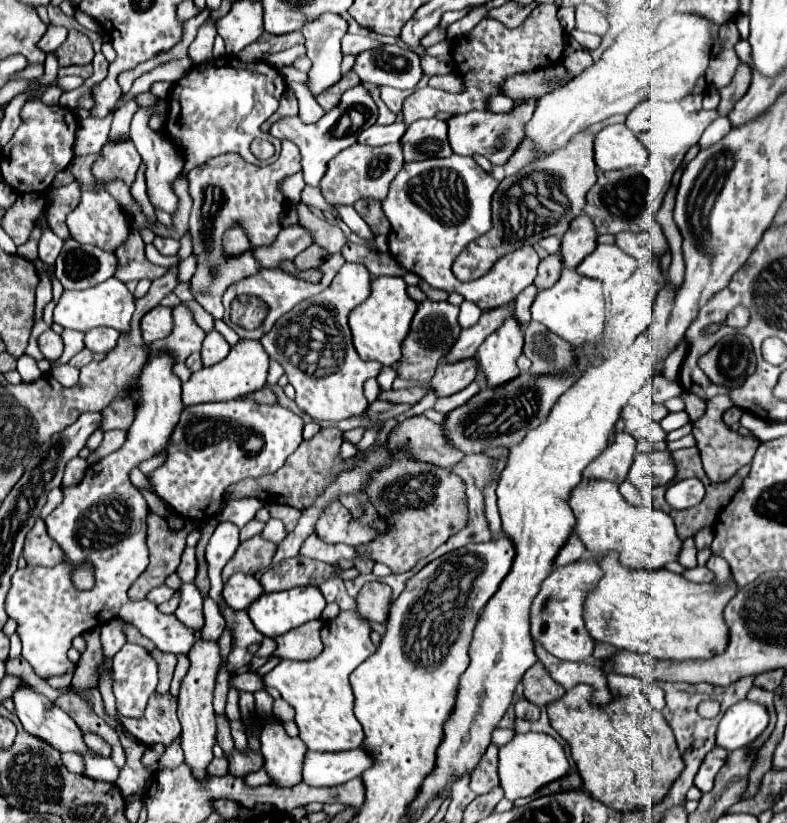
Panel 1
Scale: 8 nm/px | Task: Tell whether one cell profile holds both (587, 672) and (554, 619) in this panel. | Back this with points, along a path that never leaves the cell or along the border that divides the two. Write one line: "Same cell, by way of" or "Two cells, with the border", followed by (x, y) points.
Two cells, with the border (535, 643), (540, 644), (540, 646), (542, 646), (544, 650), (547, 650), (552, 656), (555, 656), (560, 660), (579, 662), (587, 661), (590, 659)

